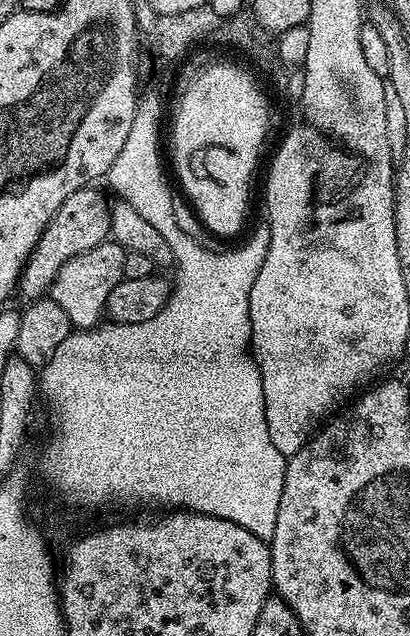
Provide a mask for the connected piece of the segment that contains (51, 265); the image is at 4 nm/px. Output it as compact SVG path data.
M96 188L76 190L65 200L62 208L58 208L58 212L45 228L44 235L40 237L38 244L30 252L18 283L18 294L21 294L24 300L45 297L49 293L54 276L58 276L66 260L109 241L112 232L110 202L109 199L104 199L98 191L92 189Z

